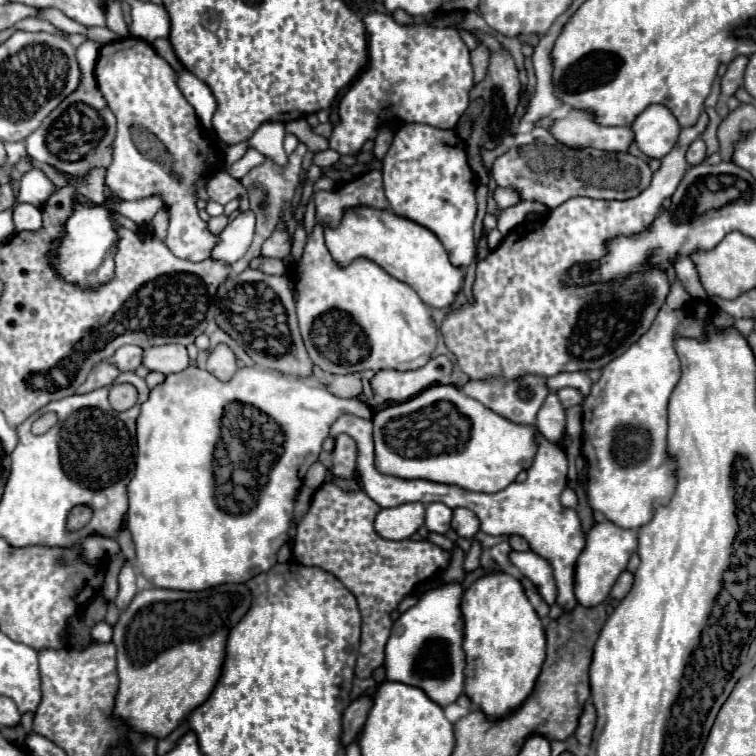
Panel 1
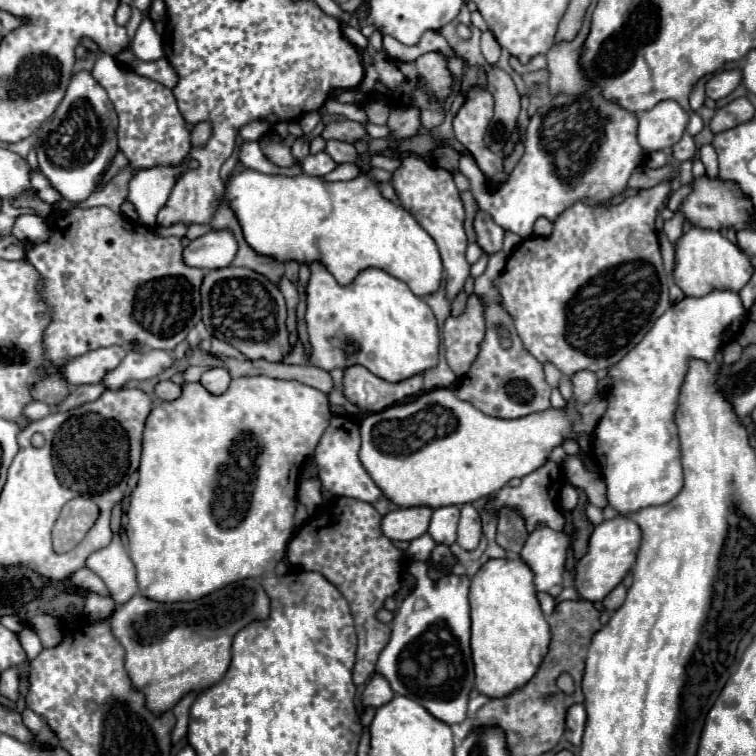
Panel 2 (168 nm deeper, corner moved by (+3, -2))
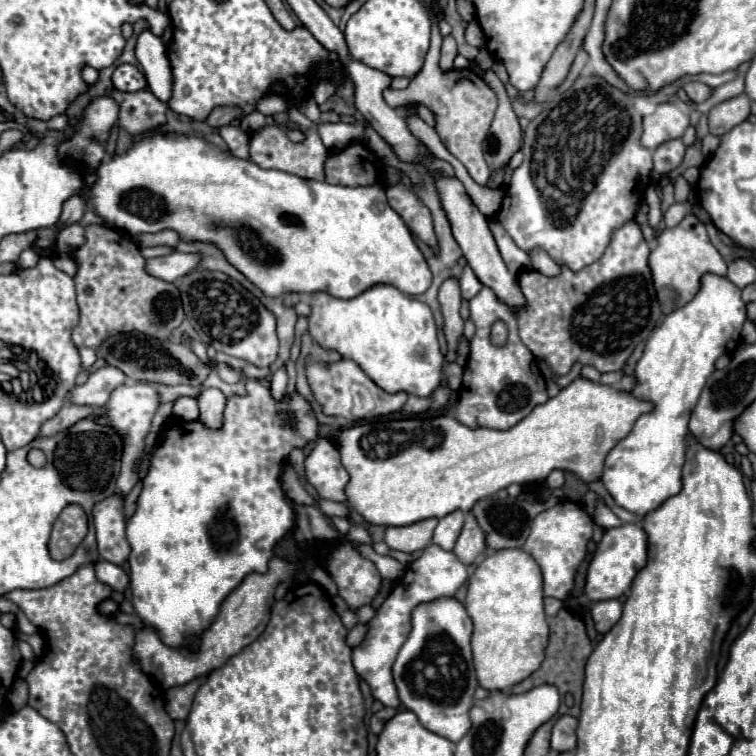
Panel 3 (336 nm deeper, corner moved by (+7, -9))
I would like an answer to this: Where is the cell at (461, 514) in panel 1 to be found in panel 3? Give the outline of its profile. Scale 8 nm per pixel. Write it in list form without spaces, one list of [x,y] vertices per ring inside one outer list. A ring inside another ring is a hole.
[[[467,513],[467,519],[465,519],[465,527],[455,543],[455,549],[453,553],[461,559],[463,565],[471,565],[479,559],[479,555],[485,551],[485,535],[483,531],[479,529],[475,517],[471,513]]]

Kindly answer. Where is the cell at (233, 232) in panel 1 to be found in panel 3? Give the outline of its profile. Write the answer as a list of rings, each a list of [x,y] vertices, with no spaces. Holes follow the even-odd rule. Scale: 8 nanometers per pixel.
[[[169,253],[169,255],[145,261],[147,273],[151,273],[151,277],[159,277],[161,281],[167,281],[167,283],[173,283],[179,277],[191,273],[193,269],[197,269],[197,265],[199,265],[199,257],[189,255],[189,253]]]

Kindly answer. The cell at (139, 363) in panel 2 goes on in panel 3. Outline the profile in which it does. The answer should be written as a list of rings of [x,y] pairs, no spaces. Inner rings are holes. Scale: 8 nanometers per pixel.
[[[99,367],[89,375],[89,379],[83,385],[73,387],[69,403],[73,405],[89,405],[93,409],[103,407],[111,395],[111,391],[119,385],[123,385],[127,377],[115,369],[115,367]]]

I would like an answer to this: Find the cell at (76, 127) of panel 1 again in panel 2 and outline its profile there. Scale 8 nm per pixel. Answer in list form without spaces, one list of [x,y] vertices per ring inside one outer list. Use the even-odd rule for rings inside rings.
[[[79,70],[73,74],[65,98],[57,106],[51,120],[37,132],[37,160],[41,172],[61,192],[65,202],[85,200],[117,154],[117,114],[107,98],[107,92],[95,82],[91,72]]]

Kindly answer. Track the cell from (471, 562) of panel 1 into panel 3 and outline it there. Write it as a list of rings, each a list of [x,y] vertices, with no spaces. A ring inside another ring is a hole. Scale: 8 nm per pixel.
[[[437,599],[427,605],[419,605],[413,611],[413,629],[401,647],[395,665],[393,677],[401,697],[401,703],[411,709],[423,727],[429,731],[457,743],[469,729],[469,709],[473,705],[473,693],[477,689],[477,677],[473,669],[473,657],[469,639],[473,633],[473,623],[465,607],[457,599]],[[439,631],[443,635],[443,651],[431,651],[431,643],[439,643]],[[425,667],[435,667],[435,675],[425,675]]]

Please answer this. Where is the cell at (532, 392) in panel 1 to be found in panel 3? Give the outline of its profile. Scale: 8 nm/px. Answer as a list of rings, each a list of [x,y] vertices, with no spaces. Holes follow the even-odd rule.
[[[483,287],[471,299],[471,321],[475,323],[477,331],[471,339],[471,353],[465,365],[459,401],[453,407],[455,417],[457,421],[461,421],[471,429],[475,427],[487,427],[499,431],[511,429],[523,417],[527,417],[533,411],[533,407],[549,399],[545,391],[545,377],[537,367],[535,355],[519,339],[515,313],[505,303],[501,303],[489,287]],[[495,321],[503,321],[507,325],[509,335],[503,347],[491,343],[491,325]]]

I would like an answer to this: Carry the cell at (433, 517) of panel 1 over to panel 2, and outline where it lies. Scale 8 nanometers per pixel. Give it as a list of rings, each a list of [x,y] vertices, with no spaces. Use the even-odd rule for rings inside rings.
[[[441,506],[433,510],[431,522],[429,522],[429,536],[437,544],[453,544],[455,542],[455,530],[459,520],[459,508],[457,506]]]

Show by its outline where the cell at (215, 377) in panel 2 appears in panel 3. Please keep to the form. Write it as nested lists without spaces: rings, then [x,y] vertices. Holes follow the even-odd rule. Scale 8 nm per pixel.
[[[203,389],[197,397],[199,401],[199,411],[203,425],[207,429],[221,429],[223,427],[223,409],[225,409],[225,395],[219,389]]]

